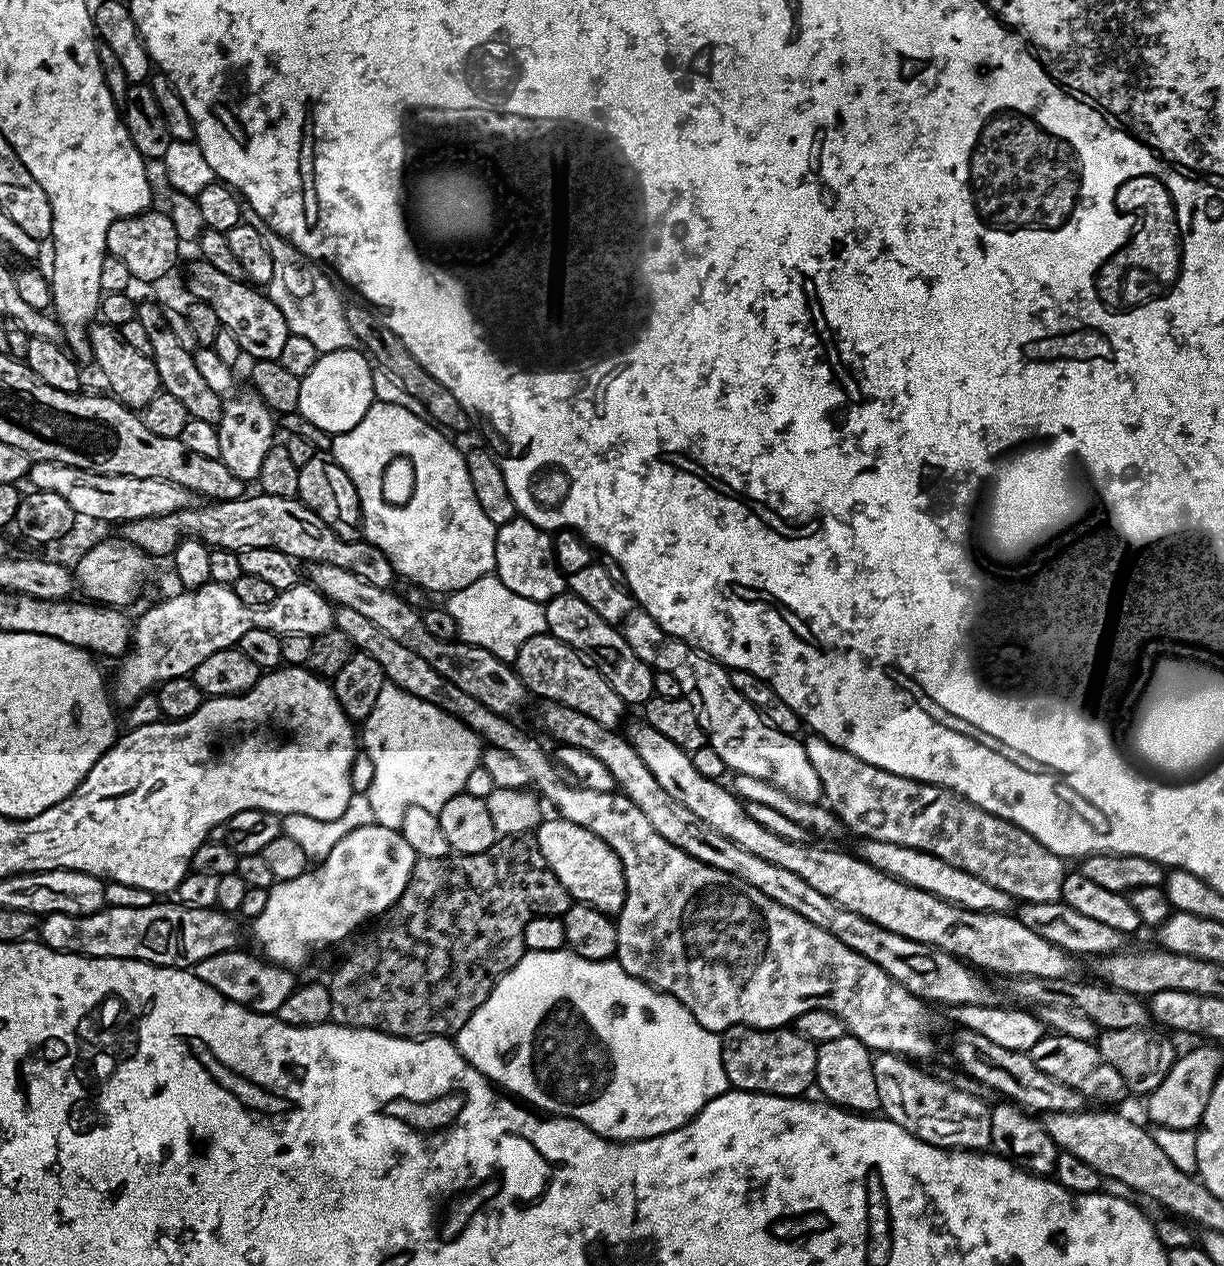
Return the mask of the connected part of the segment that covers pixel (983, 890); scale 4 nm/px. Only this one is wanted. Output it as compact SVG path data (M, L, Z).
M861 839L856 854L861 860L882 870L887 876L896 880L905 881L916 889L926 890L927 893L943 898L960 908L974 909L975 912L1002 912L1009 913L1014 906L1012 896L1005 891L983 882L982 878L972 875L960 867L954 867L948 862L938 858L937 855L927 854L914 847L898 846L897 843L882 842L881 840Z

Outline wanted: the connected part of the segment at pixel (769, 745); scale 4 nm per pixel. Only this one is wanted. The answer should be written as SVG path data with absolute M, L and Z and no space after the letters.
M633 610L622 622L622 631L626 642L630 642L630 650L634 650L634 654L638 654L642 662L649 664L653 670L674 674L674 678L678 678L678 686L682 686L682 697L688 699L690 706L694 706L698 722L704 724L704 731L708 733L707 744L720 755L722 762L726 762L729 770L750 774L752 778L762 778L762 782L770 782L778 786L778 790L786 790L786 794L802 802L821 803L824 795L822 782L818 782L818 774L814 766L810 766L810 758L806 758L803 743L796 736L786 734L769 724L753 704L746 702L746 698L742 698L738 690L734 690L734 682L730 682L728 677L729 669L699 648L666 634L666 630L662 630L662 626L658 626L658 622L654 622L654 618L650 618L650 614L643 610Z

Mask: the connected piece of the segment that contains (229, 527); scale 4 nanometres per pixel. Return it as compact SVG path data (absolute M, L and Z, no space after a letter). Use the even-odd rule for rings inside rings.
M245 494L238 500L217 500L208 502L205 508L193 506L182 508L174 514L151 516L141 520L130 520L123 525L123 539L129 544L138 546L153 558L171 557L175 548L185 537L196 537L212 548L228 548L232 552L241 552L247 548L266 546L274 550L282 550L282 554L292 557L297 562L308 560L309 565L329 564L342 566L342 570L350 570L350 574L358 574L358 578L366 578L374 586L392 588L396 579L396 571L392 568L392 559L378 546L374 546L363 538L343 540L304 505L299 498L278 498L263 494Z

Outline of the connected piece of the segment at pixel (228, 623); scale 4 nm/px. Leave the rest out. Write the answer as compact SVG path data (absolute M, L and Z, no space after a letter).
M209 582L200 588L178 592L177 596L172 596L169 600L164 600L161 604L146 609L140 617L135 617L131 647L119 661L119 664L121 663L120 669L116 672L114 700L117 705L131 706L149 690L165 684L168 680L191 674L202 661L210 658L210 654L216 653L217 650L237 647L242 634L246 634L246 630L261 628L262 630L270 630L279 637L290 634L306 634L313 637L321 636L323 632L333 631L334 628L333 605L327 597L308 582L298 582L284 592L277 592L274 602L261 608L246 606L246 602L241 602L238 594L234 594L232 587L226 584Z

